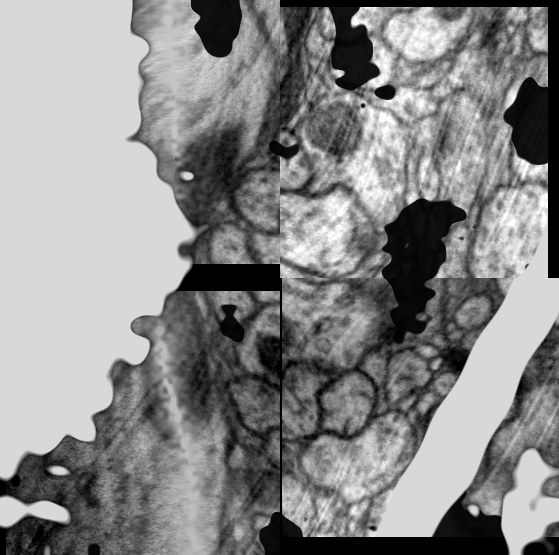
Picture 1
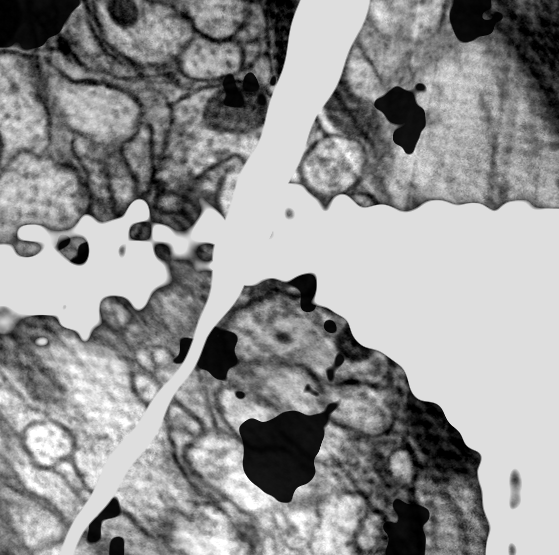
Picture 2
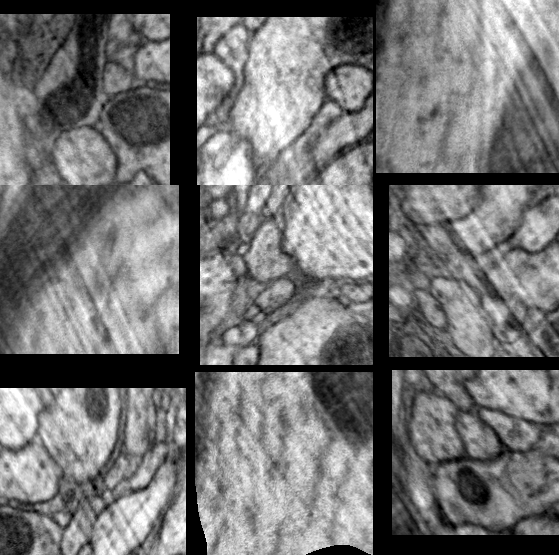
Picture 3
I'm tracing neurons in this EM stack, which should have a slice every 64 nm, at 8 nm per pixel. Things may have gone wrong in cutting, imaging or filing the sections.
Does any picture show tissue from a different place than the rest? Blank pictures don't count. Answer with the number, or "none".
none

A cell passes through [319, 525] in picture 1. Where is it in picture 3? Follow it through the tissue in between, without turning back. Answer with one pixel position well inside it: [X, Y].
[506, 321]

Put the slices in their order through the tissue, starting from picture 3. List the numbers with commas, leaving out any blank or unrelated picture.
3, 2, 1

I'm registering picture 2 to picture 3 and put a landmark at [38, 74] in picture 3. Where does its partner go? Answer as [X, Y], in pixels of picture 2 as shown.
[386, 85]

